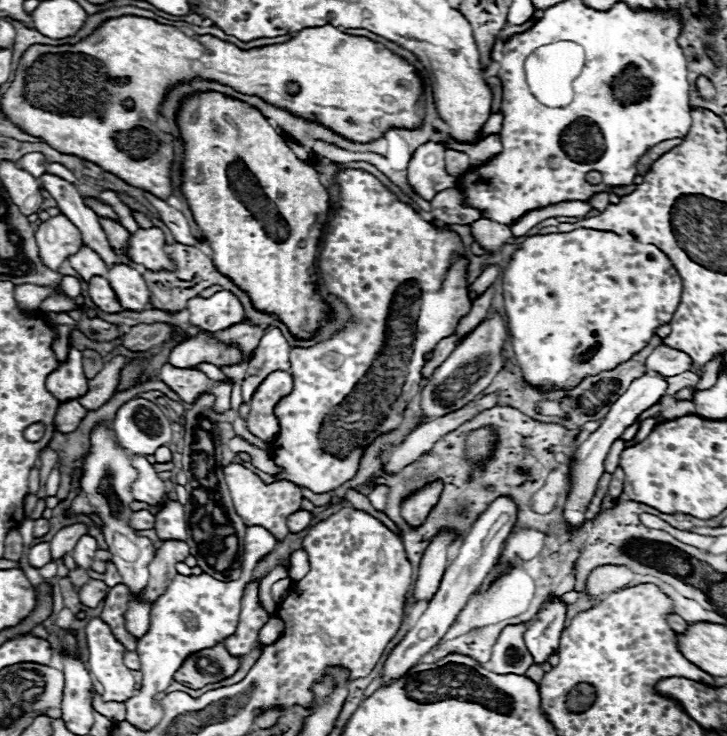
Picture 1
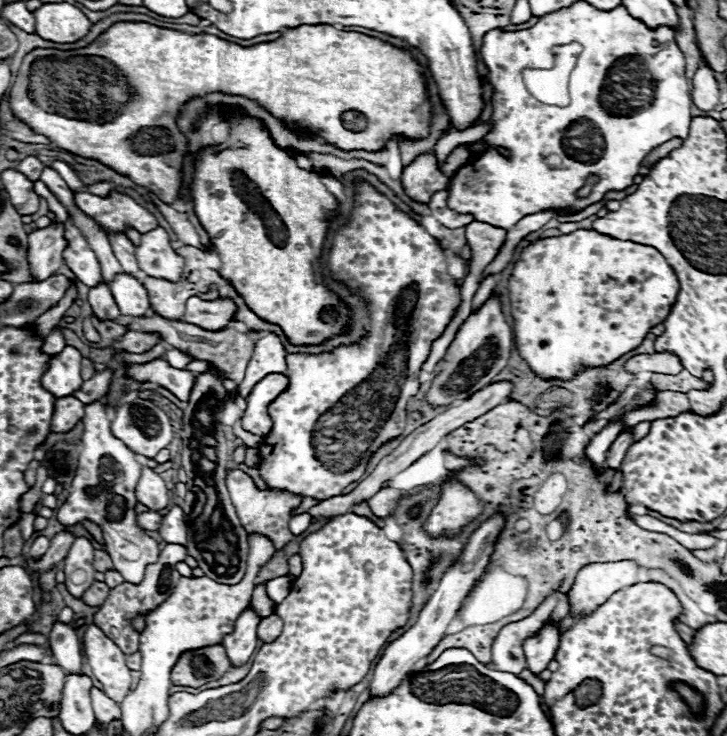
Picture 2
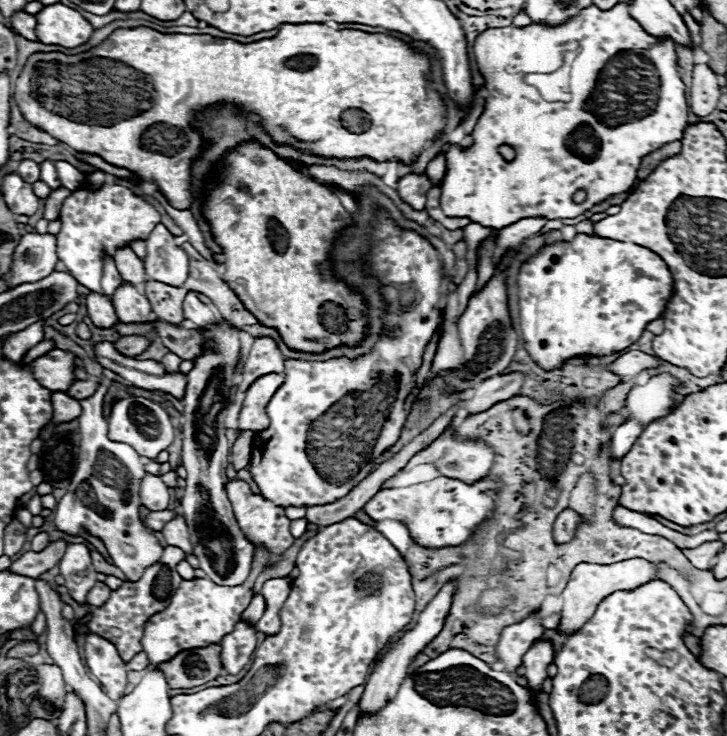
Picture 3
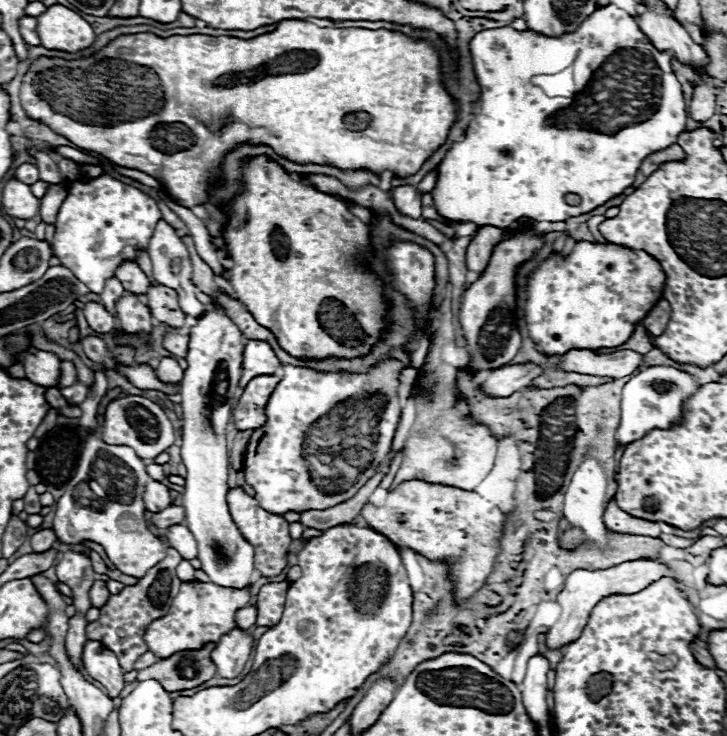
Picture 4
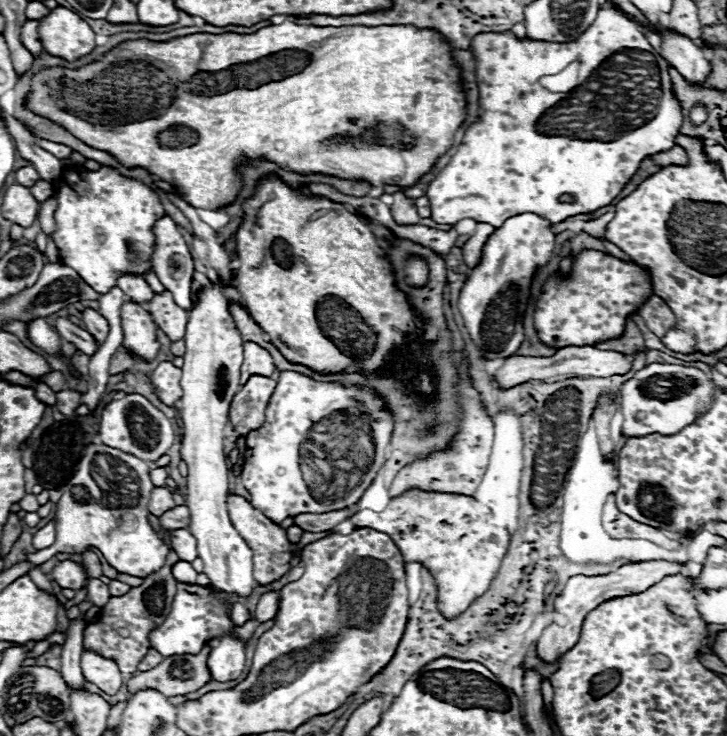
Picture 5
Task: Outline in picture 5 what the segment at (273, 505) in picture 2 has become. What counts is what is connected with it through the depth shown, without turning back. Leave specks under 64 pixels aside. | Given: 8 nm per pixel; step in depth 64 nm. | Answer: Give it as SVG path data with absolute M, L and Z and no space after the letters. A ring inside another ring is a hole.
M228 496L228 514L236 532L246 540L246 544L250 544L252 560L254 560L254 580L262 586L280 580L292 568L290 564L292 552L290 552L290 542L286 538L286 530L282 530L272 520L268 520L260 510L254 510L250 502L244 500L242 496Z

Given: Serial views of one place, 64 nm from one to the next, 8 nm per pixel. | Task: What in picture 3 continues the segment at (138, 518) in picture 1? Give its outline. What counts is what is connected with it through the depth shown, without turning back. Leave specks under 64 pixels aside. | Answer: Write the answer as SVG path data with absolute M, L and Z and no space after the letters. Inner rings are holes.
M174 508L174 510L160 510L160 512L150 512L146 518L144 518L144 524L150 528L150 530L162 530L166 526L166 520L172 520L174 516L178 516L180 510Z

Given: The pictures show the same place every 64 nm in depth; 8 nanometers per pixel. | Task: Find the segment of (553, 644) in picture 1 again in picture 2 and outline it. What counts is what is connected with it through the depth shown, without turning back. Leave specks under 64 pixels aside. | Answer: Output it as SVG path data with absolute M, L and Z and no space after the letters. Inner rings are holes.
M546 622L546 626L532 638L524 642L524 652L526 652L526 666L532 674L540 676L546 666L554 660L554 654L558 650L558 626Z

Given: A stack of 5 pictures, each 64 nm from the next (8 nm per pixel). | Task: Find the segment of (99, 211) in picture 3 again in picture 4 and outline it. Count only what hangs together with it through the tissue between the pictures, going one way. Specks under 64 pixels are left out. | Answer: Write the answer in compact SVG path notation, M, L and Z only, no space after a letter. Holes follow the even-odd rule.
M104 172L98 178L78 178L66 184L66 198L56 216L54 254L92 292L102 294L106 280L114 276L124 260L136 260L138 250L146 250L162 212L154 198L140 188L122 184Z

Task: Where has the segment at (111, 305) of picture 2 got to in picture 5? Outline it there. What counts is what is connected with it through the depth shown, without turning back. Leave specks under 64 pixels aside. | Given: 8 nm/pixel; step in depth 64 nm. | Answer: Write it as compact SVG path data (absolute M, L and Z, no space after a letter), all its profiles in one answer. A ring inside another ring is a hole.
M86 308L82 312L82 322L84 322L86 330L94 336L94 340L98 340L98 344L102 344L104 338L108 336L108 322L104 320L104 316L100 312L96 312L96 310Z

